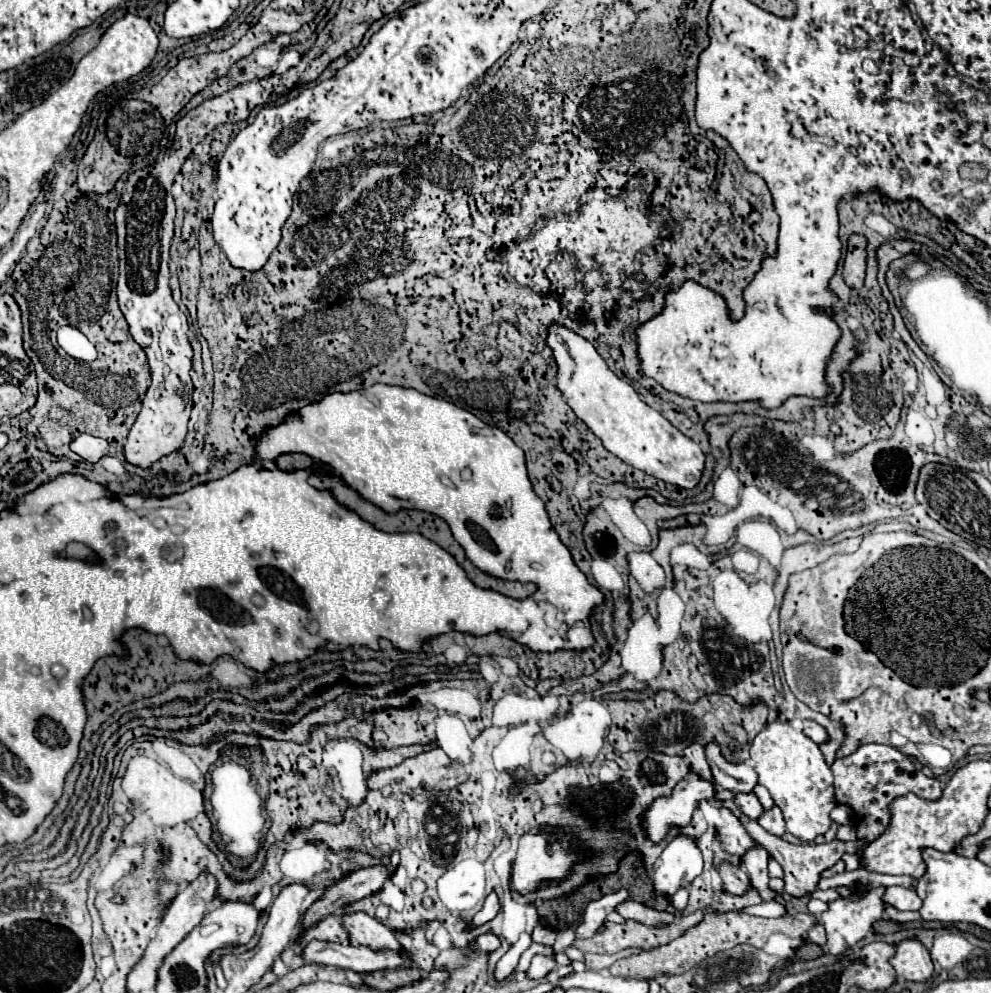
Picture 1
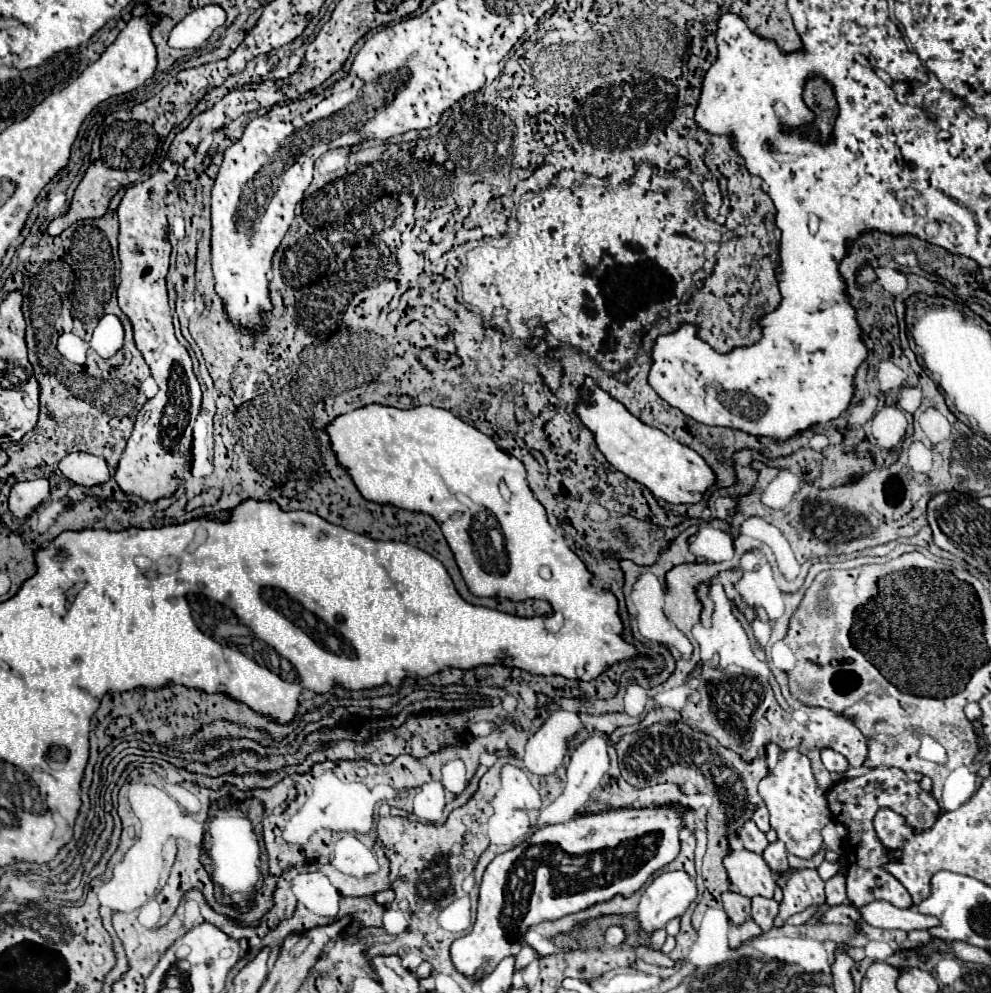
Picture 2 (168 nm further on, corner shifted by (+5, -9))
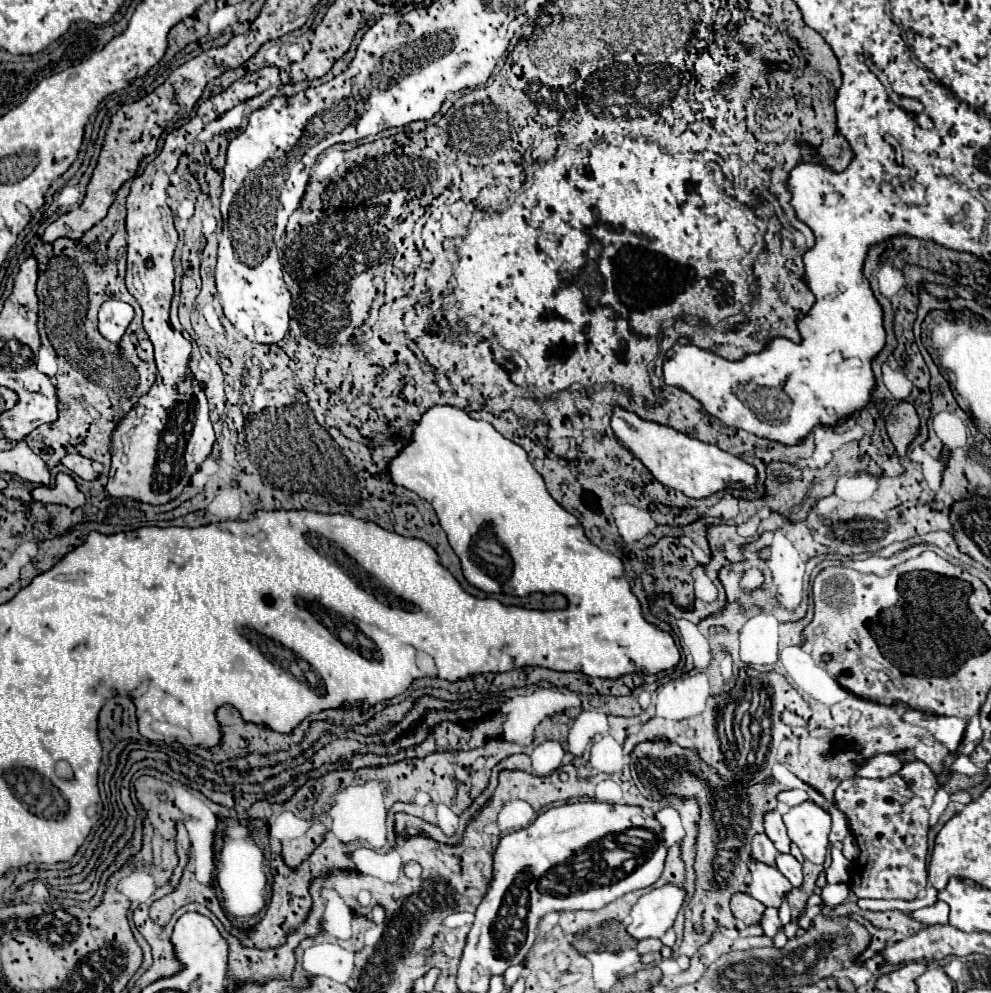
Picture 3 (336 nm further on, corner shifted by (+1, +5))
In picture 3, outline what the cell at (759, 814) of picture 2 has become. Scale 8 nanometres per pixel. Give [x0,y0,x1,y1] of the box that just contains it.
[764,811,792,853]

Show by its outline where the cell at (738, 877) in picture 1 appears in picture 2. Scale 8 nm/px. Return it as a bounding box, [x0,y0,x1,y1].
[722,891,750,925]

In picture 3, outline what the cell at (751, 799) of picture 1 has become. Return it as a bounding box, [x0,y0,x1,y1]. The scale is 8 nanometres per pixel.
[752,833,778,867]

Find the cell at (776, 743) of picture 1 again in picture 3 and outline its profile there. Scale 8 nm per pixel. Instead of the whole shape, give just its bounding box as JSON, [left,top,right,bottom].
[784,801,830,865]

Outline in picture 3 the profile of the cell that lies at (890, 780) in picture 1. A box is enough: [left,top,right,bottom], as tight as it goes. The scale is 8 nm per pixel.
[836,761,938,901]

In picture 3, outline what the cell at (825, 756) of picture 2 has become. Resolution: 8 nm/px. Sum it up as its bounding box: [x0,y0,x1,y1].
[858,755,904,777]

